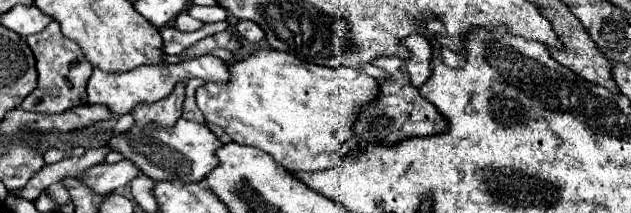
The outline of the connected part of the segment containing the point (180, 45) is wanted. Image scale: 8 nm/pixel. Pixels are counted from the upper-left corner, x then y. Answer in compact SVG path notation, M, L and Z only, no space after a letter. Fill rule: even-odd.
M222 21L222 23L208 23L204 25L202 29L194 31L194 33L184 33L184 31L178 31L174 27L162 27L160 29L160 37L162 37L162 49L164 53L170 53L170 55L180 55L184 53L190 45L194 45L196 41L212 35L212 33L218 33L218 31L224 31L230 23L228 21Z

